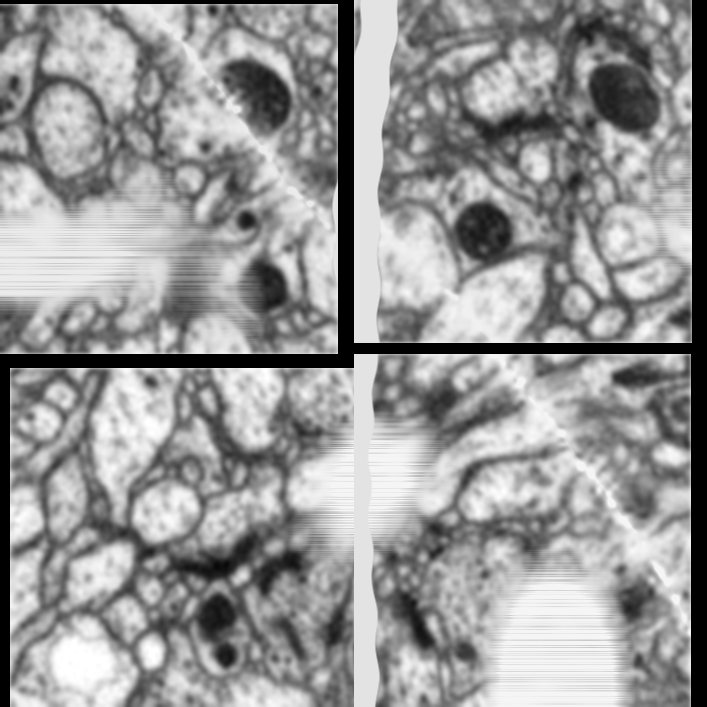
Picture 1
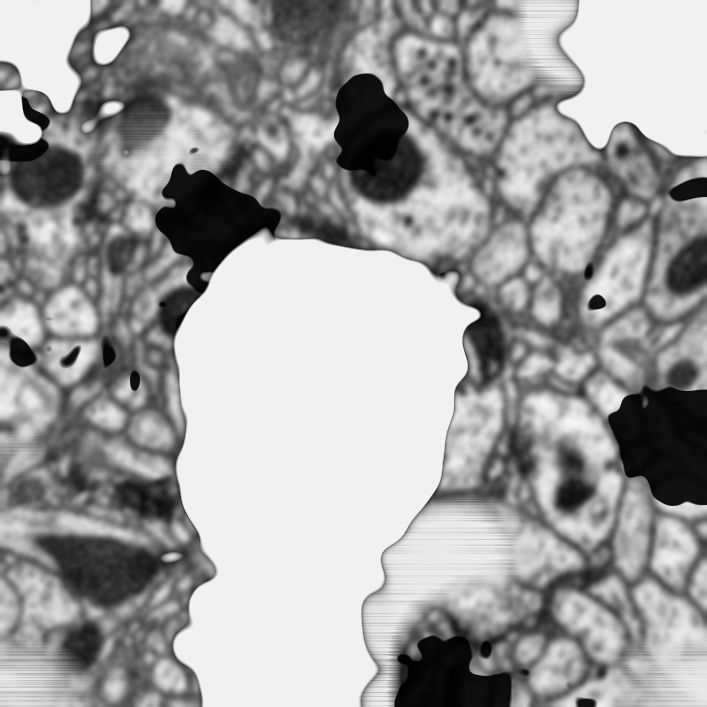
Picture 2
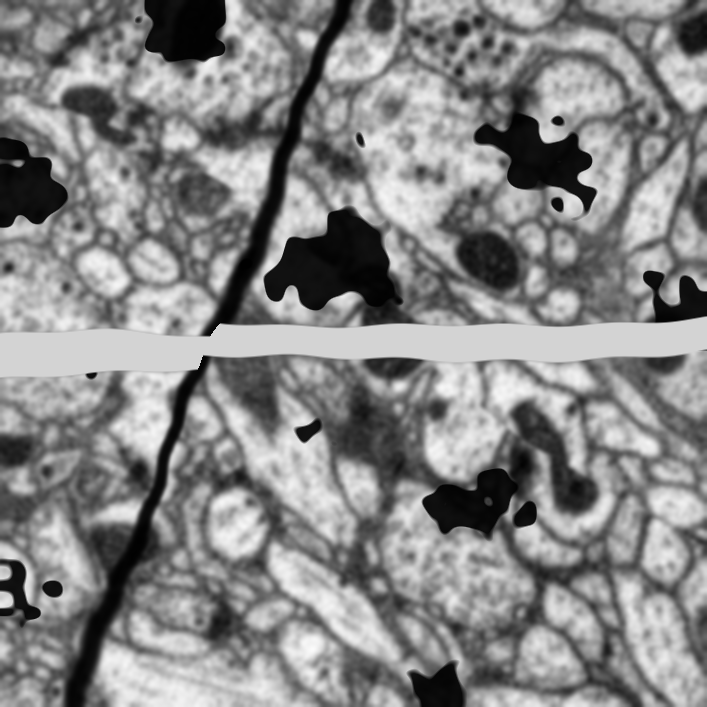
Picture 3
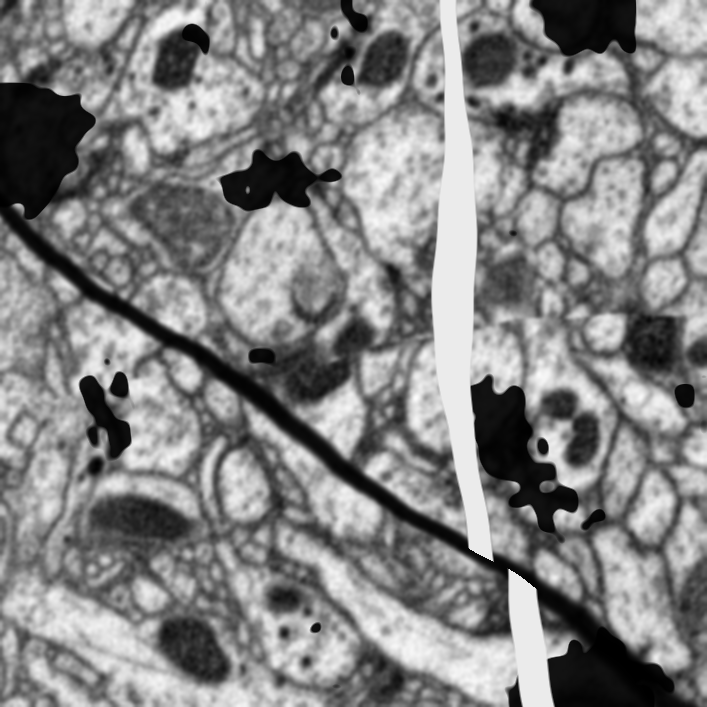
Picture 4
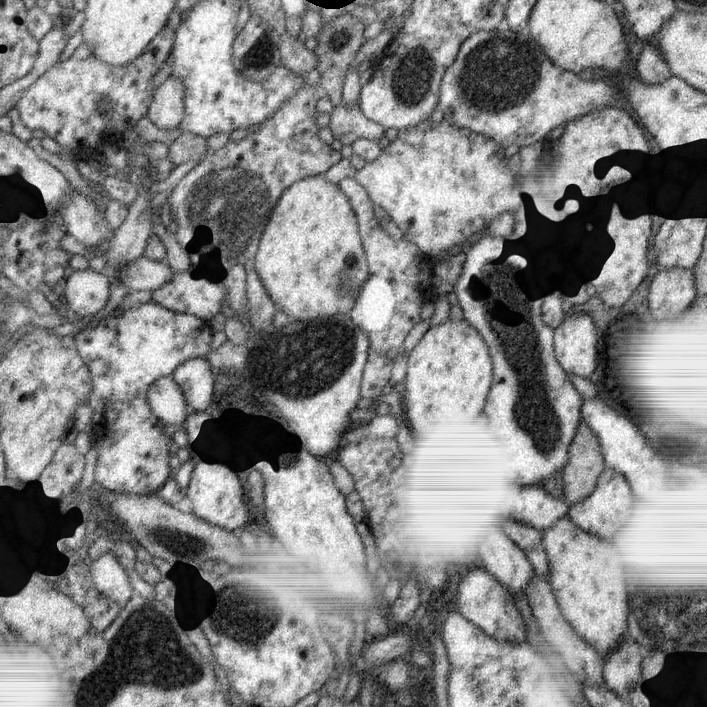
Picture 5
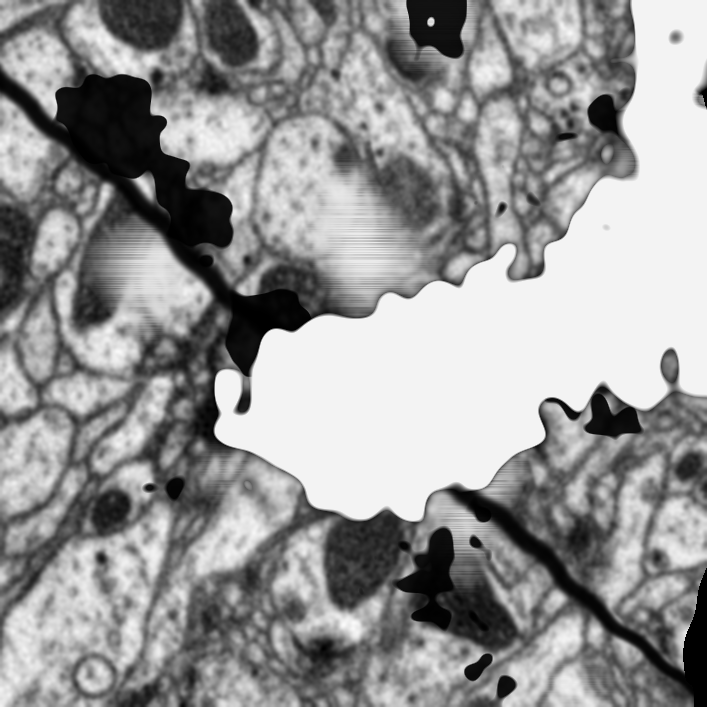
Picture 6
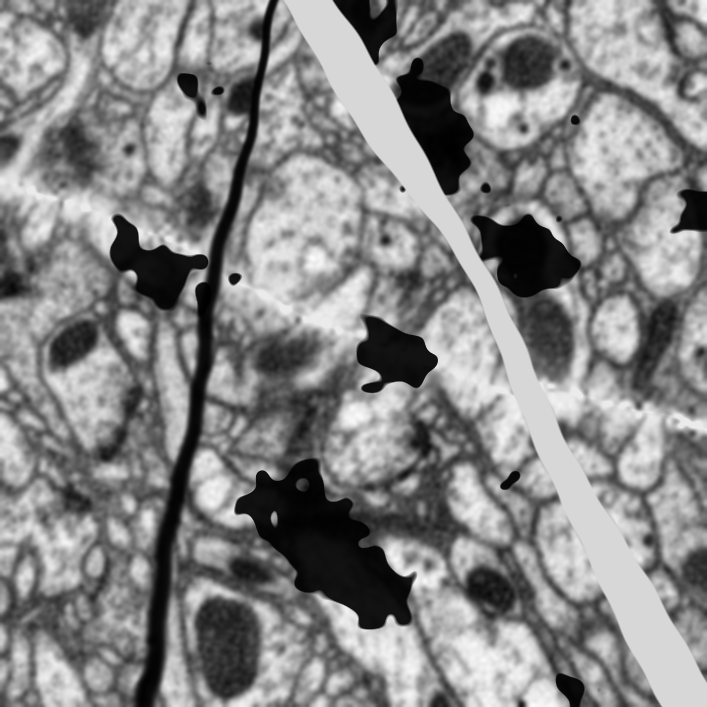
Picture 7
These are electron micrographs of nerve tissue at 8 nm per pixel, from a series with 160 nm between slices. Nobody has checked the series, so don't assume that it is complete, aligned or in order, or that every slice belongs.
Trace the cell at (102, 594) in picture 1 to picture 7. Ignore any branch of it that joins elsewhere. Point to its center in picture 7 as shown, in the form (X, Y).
(470, 507)

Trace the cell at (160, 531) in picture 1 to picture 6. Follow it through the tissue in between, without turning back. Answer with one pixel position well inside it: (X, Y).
(82, 395)

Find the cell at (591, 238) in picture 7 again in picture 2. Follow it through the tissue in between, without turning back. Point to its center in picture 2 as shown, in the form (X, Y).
(514, 295)

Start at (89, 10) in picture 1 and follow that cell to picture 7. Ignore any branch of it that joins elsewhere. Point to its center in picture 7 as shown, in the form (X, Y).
(621, 143)

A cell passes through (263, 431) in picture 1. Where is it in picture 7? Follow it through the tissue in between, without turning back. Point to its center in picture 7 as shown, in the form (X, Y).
(458, 348)

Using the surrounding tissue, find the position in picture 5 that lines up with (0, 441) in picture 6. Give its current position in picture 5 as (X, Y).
(604, 540)

